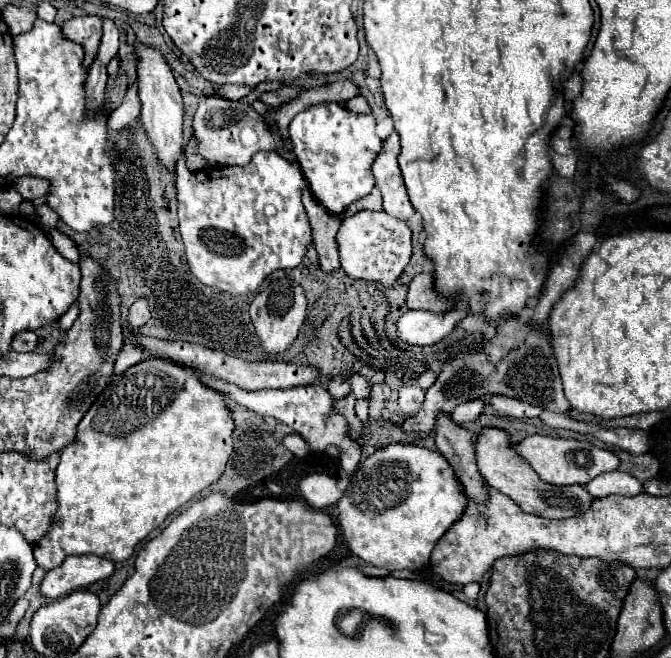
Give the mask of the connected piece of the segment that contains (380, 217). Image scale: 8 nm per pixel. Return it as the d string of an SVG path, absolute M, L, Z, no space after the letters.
M362 210L346 220L342 220L340 230L336 234L338 250L340 250L340 268L350 278L378 282L384 288L392 288L396 278L402 274L404 266L410 262L412 254L412 232L404 220L392 218L386 212Z

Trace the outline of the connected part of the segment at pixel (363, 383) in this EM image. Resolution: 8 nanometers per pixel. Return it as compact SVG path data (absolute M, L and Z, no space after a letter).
M354 373L349 379L351 390L356 400L370 399L370 386L363 376Z

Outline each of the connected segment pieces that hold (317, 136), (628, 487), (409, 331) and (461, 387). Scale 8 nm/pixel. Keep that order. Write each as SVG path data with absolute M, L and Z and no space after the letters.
M324 102L310 106L290 124L290 138L298 156L302 174L312 196L330 214L342 214L352 202L364 198L374 188L372 164L382 150L382 140L374 134L372 114L356 114L342 104Z
M620 470L600 474L598 478L594 478L592 482L586 484L586 490L590 494L594 494L594 498L602 498L602 496L610 496L610 494L636 496L636 494L644 492L640 480L636 480L634 476L620 472Z
M456 306L444 314L428 310L410 310L398 320L398 334L408 344L436 344L448 336L454 326L468 314L466 306Z
M508 318L496 326L494 338L482 340L476 346L462 348L456 356L452 356L452 360L442 366L436 382L426 390L426 398L418 414L406 418L400 428L404 432L432 432L438 414L452 414L452 410L462 402L484 400L486 396L496 394L568 416L572 408L562 390L550 330L546 326L530 326L520 318Z

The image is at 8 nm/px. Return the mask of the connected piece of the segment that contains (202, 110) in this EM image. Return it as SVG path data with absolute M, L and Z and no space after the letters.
M216 96L204 98L198 104L192 128L198 140L198 156L212 166L246 166L256 152L282 148L282 138L272 134L266 122L262 122L262 116L246 102L230 102Z

